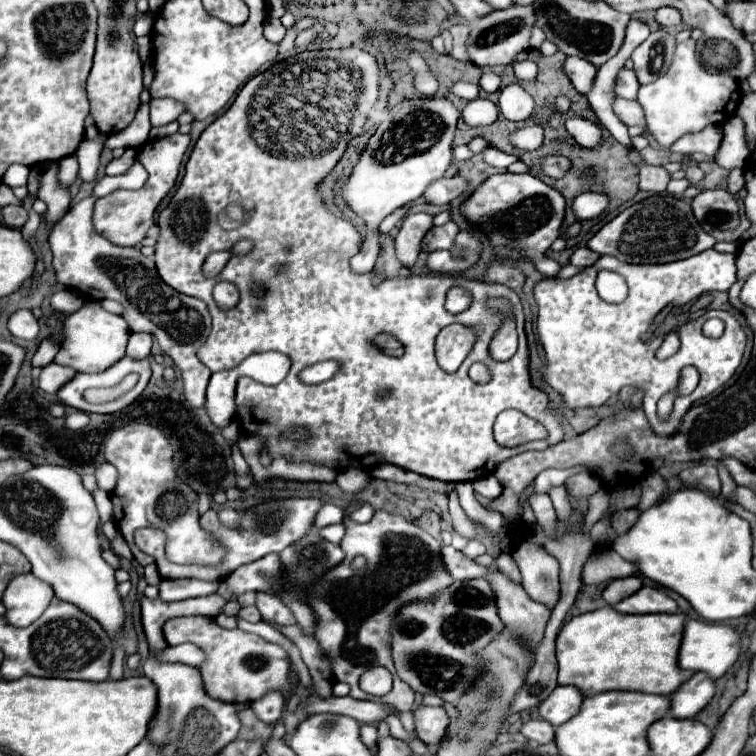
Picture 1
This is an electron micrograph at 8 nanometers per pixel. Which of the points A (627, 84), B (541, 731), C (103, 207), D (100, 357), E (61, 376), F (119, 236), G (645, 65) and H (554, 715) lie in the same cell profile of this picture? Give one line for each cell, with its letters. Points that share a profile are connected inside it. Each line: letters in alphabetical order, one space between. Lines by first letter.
A
B
C F
D
E
G
H

